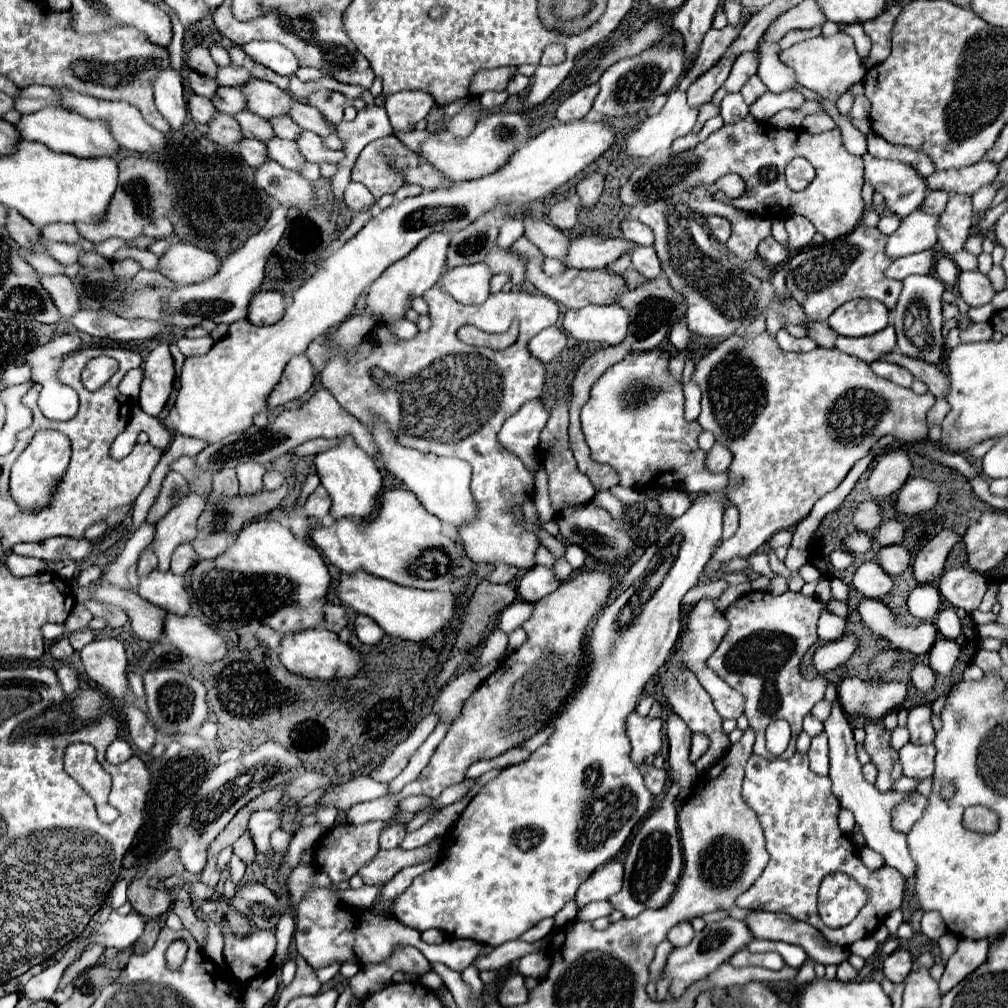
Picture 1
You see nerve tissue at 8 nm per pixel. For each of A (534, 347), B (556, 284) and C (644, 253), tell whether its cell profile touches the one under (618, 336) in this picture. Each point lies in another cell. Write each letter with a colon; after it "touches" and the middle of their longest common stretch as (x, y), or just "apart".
A: touches (563, 330)
B: touches (589, 303)
C: apart

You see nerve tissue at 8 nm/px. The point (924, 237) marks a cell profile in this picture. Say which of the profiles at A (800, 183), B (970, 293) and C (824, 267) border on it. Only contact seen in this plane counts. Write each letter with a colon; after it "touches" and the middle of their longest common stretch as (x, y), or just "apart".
A: apart
B: apart
C: touches (885, 249)

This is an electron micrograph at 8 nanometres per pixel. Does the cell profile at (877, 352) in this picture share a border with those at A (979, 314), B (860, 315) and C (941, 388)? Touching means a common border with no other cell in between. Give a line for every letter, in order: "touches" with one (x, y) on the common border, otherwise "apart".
A: apart
B: touches (864, 335)
C: touches (889, 353)

